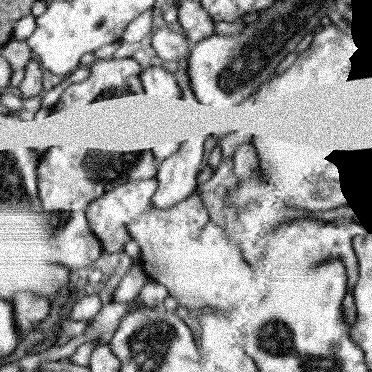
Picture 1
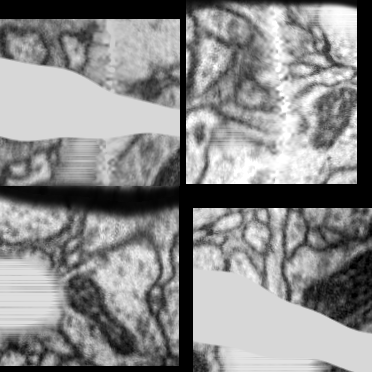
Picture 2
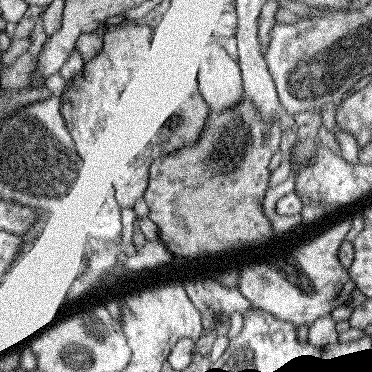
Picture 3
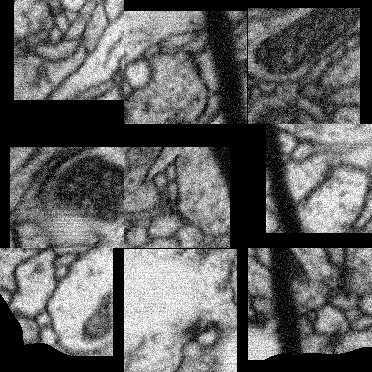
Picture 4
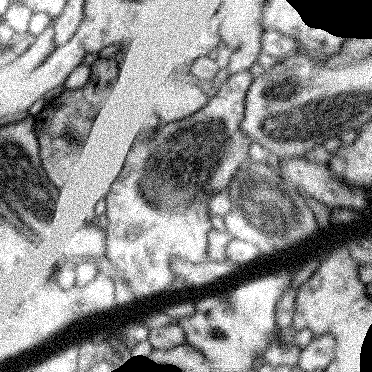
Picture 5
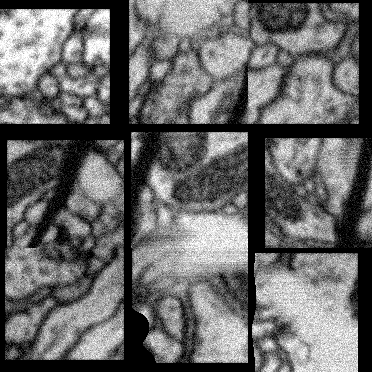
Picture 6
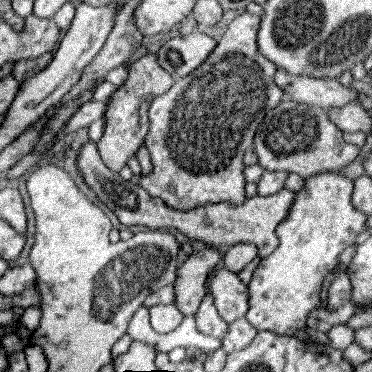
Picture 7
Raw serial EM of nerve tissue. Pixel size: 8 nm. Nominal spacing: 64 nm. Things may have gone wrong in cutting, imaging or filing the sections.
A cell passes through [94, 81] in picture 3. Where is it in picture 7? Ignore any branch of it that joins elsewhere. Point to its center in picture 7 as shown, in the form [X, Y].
[127, 115]

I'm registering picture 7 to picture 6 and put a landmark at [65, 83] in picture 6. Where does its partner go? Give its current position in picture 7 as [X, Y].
[339, 324]

